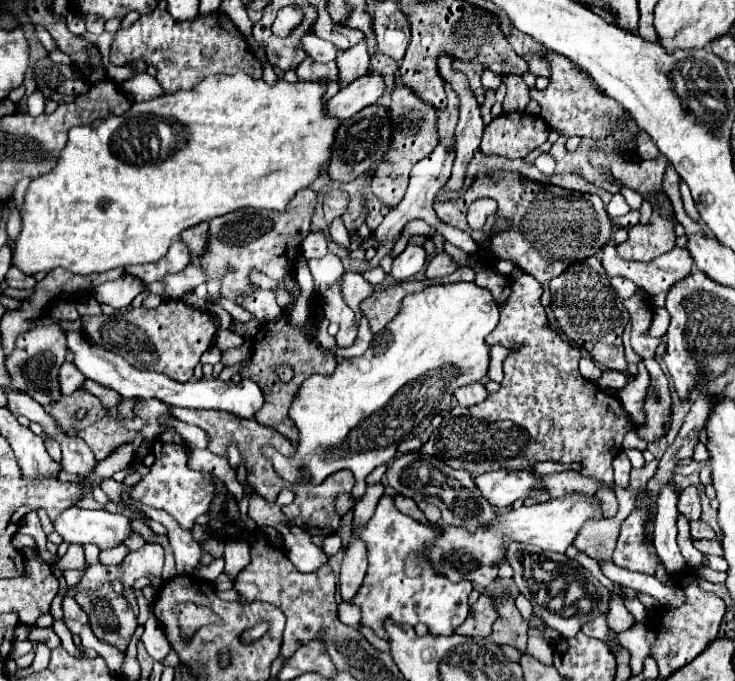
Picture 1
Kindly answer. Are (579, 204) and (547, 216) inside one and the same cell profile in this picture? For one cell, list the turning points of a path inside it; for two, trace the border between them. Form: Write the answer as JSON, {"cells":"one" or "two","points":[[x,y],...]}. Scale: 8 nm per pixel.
{"cells":"one","points":[[563,205]]}

